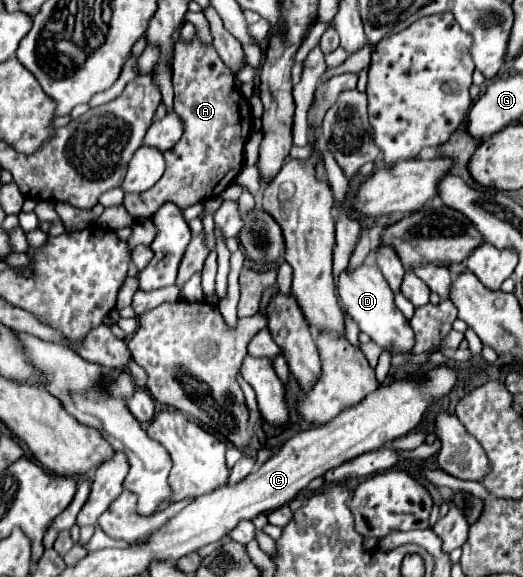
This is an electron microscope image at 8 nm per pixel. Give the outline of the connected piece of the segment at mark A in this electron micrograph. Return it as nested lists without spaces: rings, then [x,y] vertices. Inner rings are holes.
[[[198,35],[188,43],[176,41],[172,73],[174,73],[174,93],[176,93],[174,113],[182,119],[184,133],[182,139],[170,151],[164,153],[166,171],[162,179],[154,185],[154,189],[140,195],[124,197],[124,207],[134,219],[150,219],[164,203],[174,203],[180,209],[186,209],[198,201],[220,197],[222,191],[228,189],[234,183],[234,179],[240,175],[244,165],[244,145],[252,131],[252,113],[246,97],[242,97],[242,93],[234,87],[234,73],[222,63],[216,49],[212,45],[204,45],[198,39]]]

